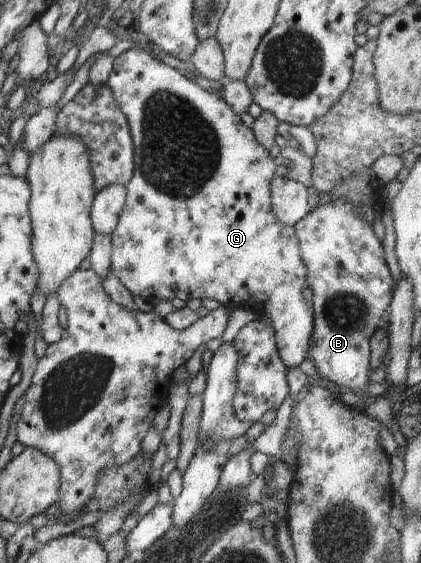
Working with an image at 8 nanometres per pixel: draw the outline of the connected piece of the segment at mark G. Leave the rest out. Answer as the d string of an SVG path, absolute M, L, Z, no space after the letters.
M133 47L126 50L115 58L113 72L106 85L112 90L116 103L120 106L122 113L126 116L129 124L131 138L134 144L134 171L133 176L126 190L126 201L124 209L120 214L118 225L111 235L111 273L120 280L120 284L132 294L132 297L140 296L148 303L156 303L162 300L173 300L177 298L188 302L191 298L212 299L220 303L228 310L242 305L242 290L250 290L250 306L256 306L264 317L270 318L272 326L276 330L276 348L278 355L285 366L290 368L298 367L308 358L308 352L312 348L312 336L314 336L314 310L312 303L303 299L302 291L307 286L306 266L301 258L299 241L292 226L284 226L276 220L272 214L271 206L271 181L280 172L279 160L272 157L272 153L264 150L252 133L251 128L244 124L241 118L234 113L234 110L212 92L206 92L189 80L187 75L181 74L178 69L164 64L159 58L151 55L146 50Z

